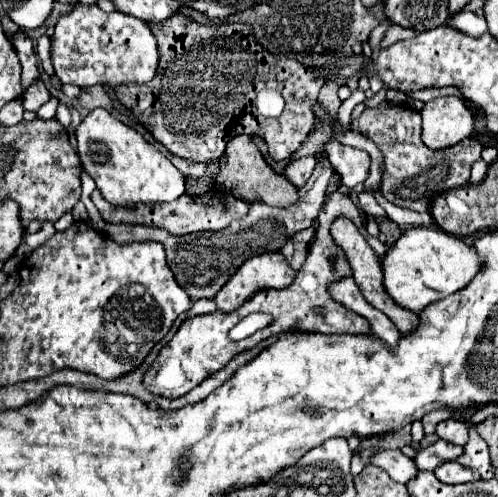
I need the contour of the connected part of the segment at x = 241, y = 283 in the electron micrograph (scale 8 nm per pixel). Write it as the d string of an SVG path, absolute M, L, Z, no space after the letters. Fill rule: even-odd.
M264 253L260 257L248 259L230 281L216 295L216 305L220 311L230 313L238 309L246 299L250 299L260 289L282 289L294 281L296 273L286 261L286 257L276 253Z

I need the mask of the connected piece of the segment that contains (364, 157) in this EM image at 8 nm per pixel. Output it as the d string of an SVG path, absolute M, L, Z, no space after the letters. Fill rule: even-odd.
M340 141L326 143L324 151L328 153L328 159L332 161L332 167L340 175L342 185L352 189L352 187L356 187L356 185L366 181L368 165L370 165L368 153L364 153L362 149L344 145Z

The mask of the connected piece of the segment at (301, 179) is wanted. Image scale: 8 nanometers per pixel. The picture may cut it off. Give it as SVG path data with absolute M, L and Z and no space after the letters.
M300 157L300 159L294 159L294 161L290 161L290 163L286 165L284 175L286 175L286 179L292 181L296 187L302 187L302 185L308 181L308 177L312 175L314 167L316 167L316 159L314 159L314 157Z

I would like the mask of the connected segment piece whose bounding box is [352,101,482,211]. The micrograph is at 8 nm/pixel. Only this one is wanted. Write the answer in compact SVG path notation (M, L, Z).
M382 101L374 109L366 109L356 121L352 121L352 129L368 137L384 155L384 177L380 181L380 193L390 203L412 211L428 211L430 203L440 193L452 187L468 185L470 165L480 159L482 153L482 145L472 137L466 137L448 149L426 149L420 139L420 113L406 105L394 105L388 101Z

